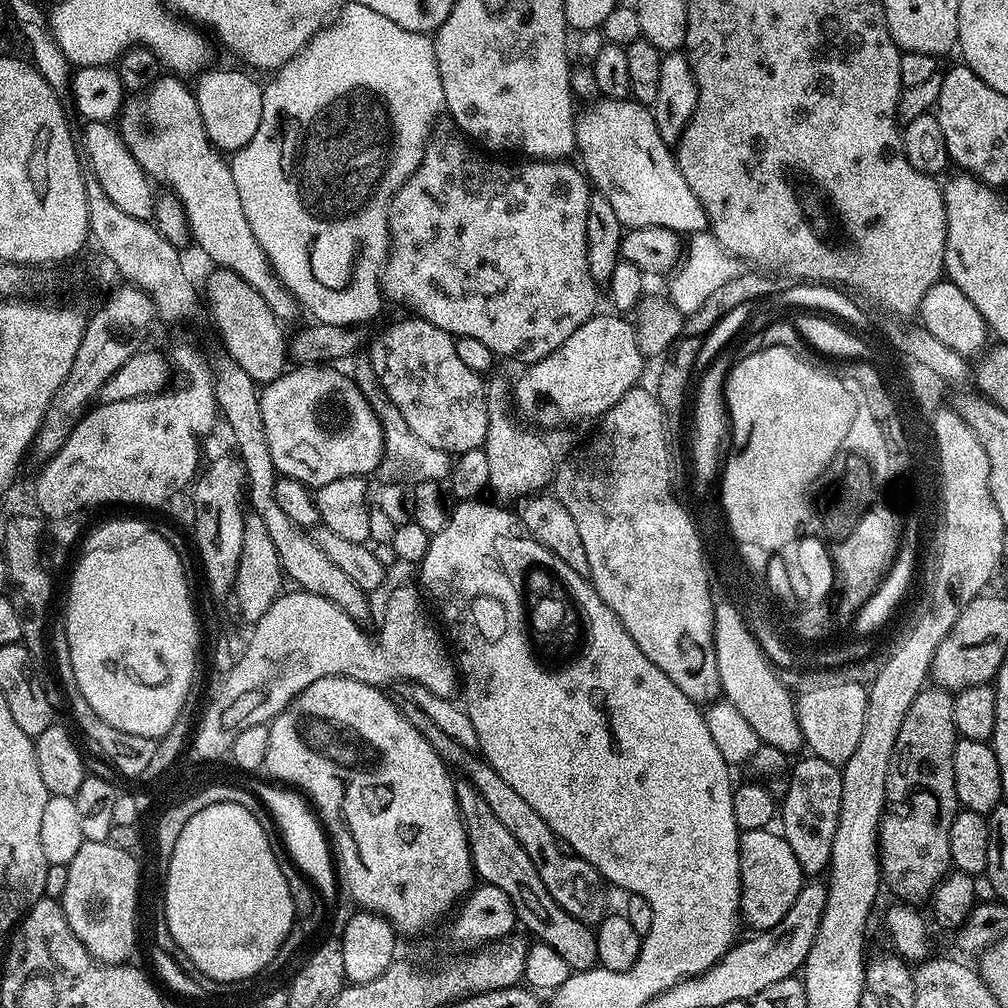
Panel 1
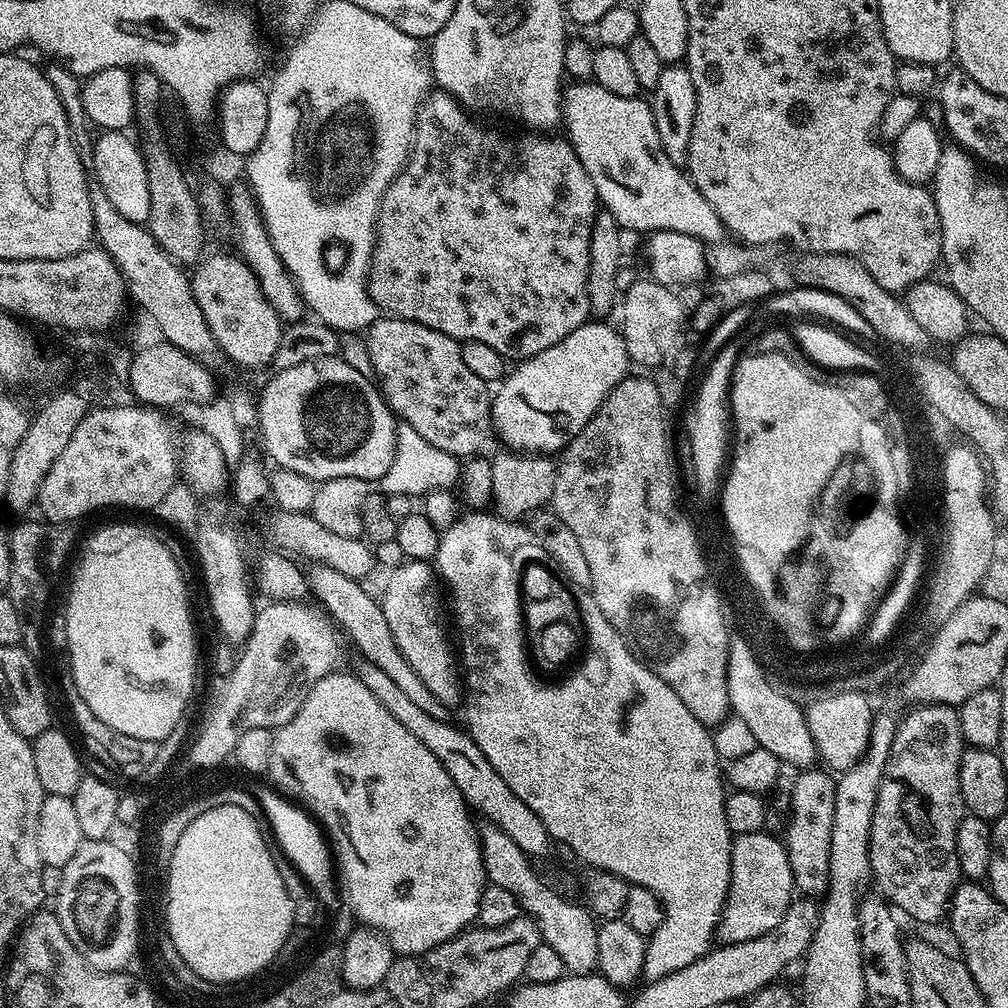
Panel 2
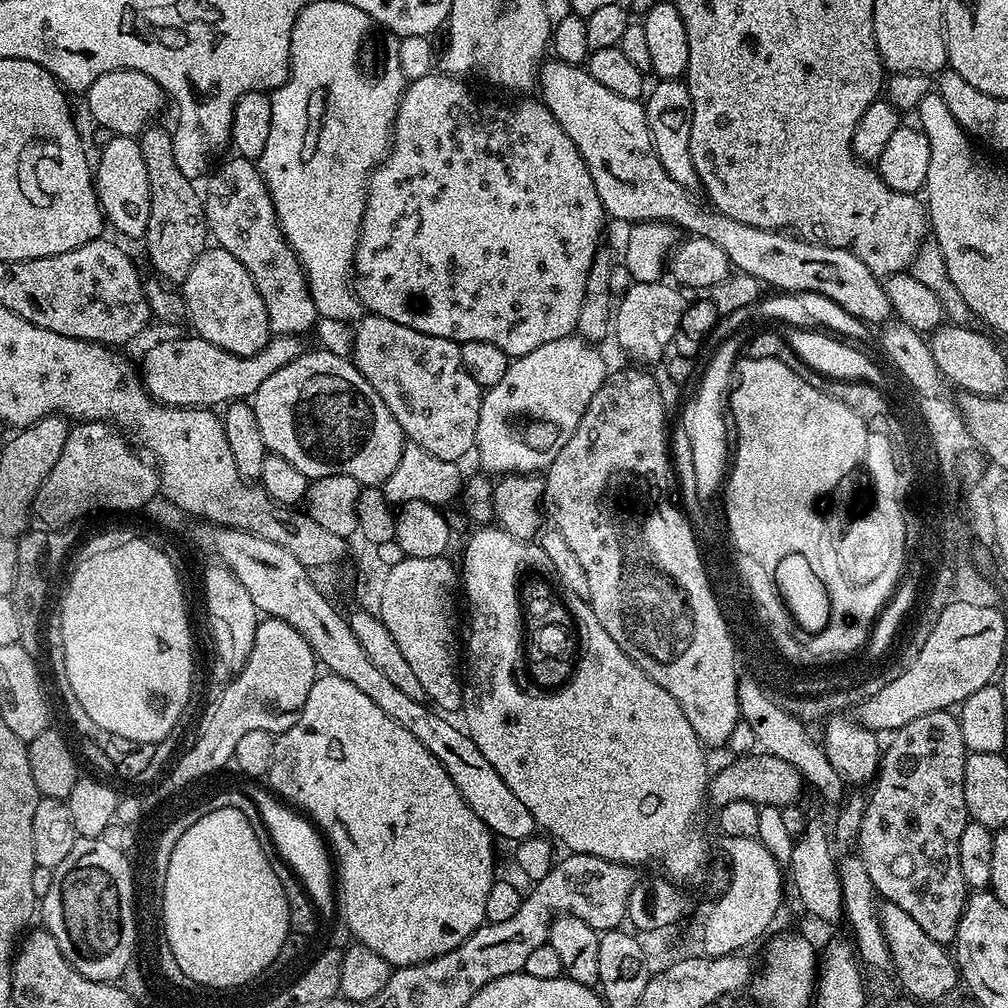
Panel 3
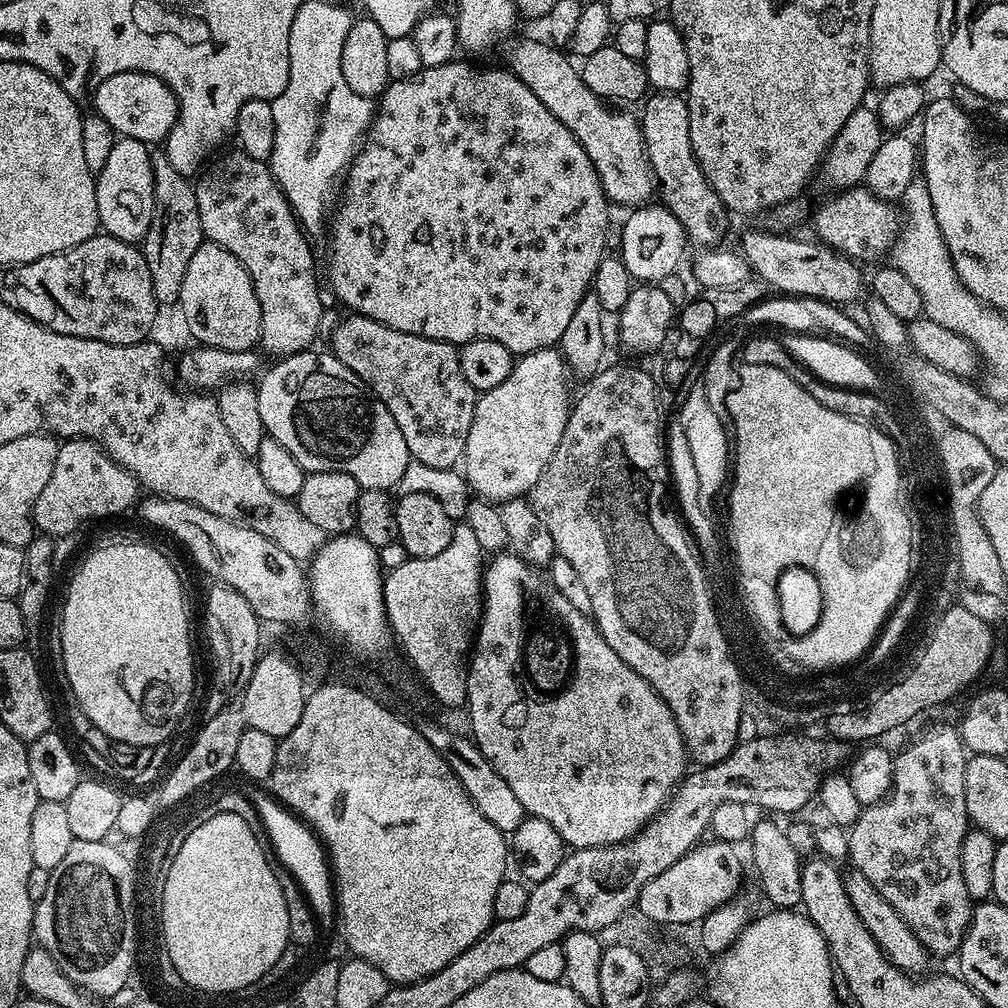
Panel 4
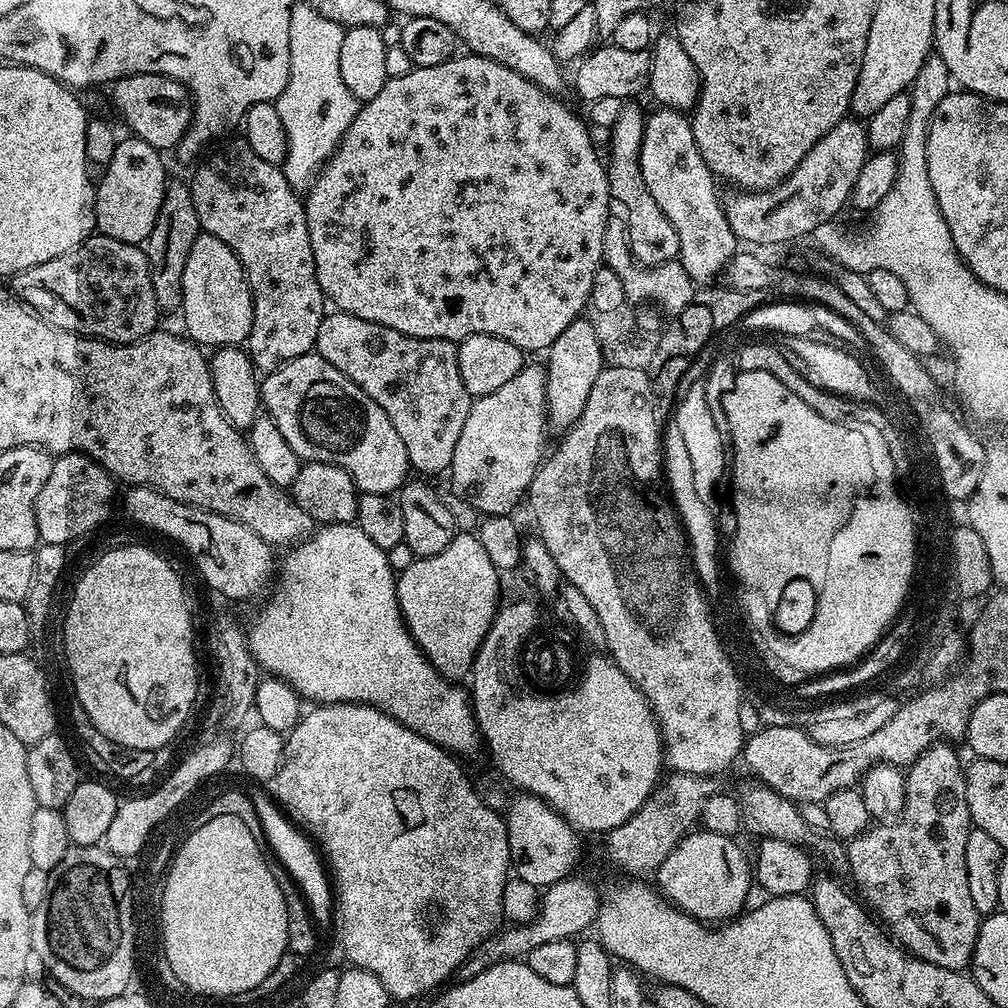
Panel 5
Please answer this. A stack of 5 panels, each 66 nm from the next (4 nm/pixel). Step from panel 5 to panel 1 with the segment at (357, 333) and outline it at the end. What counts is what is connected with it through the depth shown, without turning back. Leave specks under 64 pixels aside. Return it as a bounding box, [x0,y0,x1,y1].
[370,318,488,454]

